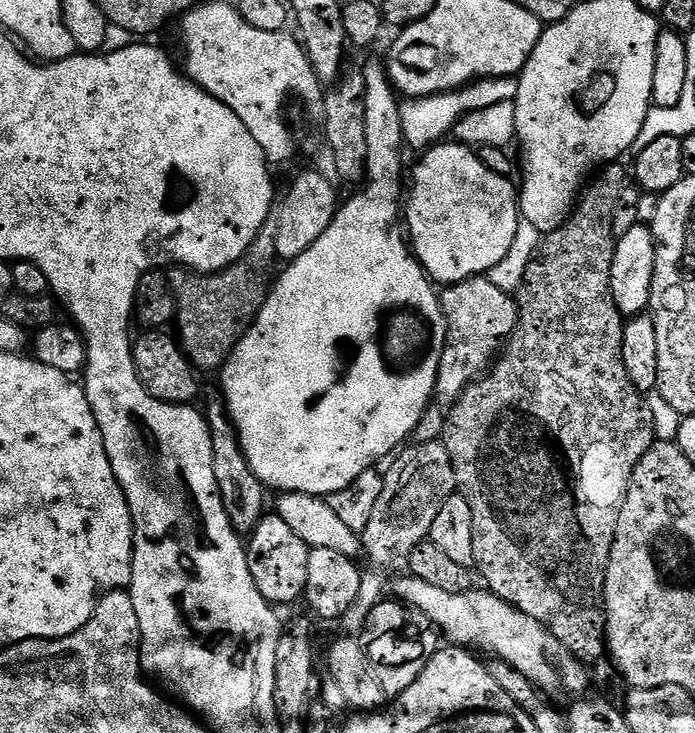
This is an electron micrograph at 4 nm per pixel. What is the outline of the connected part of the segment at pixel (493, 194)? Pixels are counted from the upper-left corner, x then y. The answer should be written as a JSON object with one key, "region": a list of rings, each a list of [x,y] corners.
{"region":[[[441,142],[425,151],[424,156],[416,164],[416,173],[411,173],[410,180],[412,184],[412,197],[406,200],[406,232],[410,237],[410,247],[420,264],[424,267],[425,272],[437,285],[447,286],[449,284],[457,284],[463,280],[471,280],[473,276],[483,276],[494,266],[498,266],[498,262],[502,262],[502,258],[506,258],[506,250],[510,250],[511,244],[514,242],[514,234],[518,234],[518,226],[521,222],[520,214],[520,197],[518,195],[517,185],[511,184],[512,180],[502,174],[496,174],[490,167],[486,166],[481,157],[467,144],[459,142]]]}

